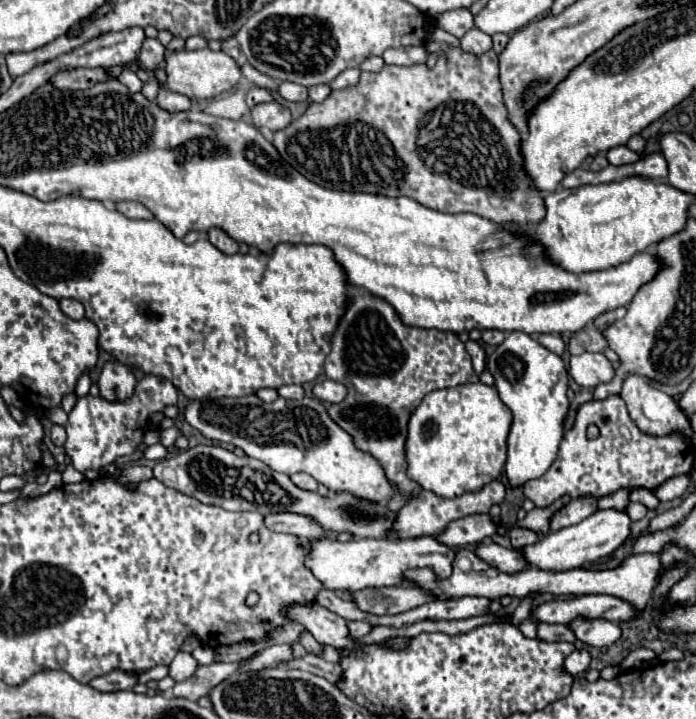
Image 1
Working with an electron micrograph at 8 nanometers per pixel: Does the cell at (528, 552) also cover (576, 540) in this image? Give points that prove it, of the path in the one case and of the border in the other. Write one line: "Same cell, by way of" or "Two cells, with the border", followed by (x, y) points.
Same cell, by way of (559, 560)

